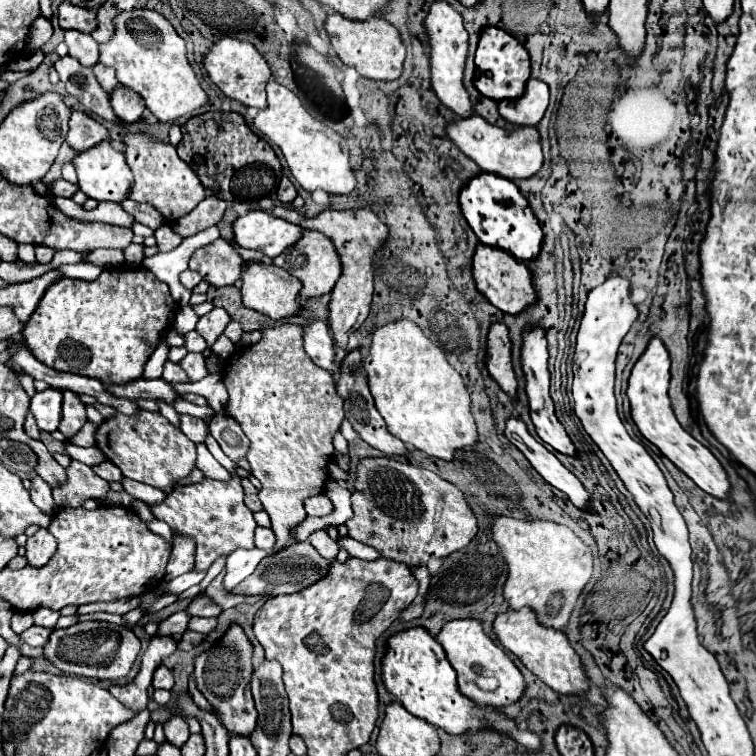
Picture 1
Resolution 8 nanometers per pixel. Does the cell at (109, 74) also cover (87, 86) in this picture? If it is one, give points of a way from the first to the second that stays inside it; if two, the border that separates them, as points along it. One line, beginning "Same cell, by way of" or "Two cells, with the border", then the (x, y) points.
Two cells, with the border (92, 68), (96, 80), (99, 82), (99, 85), (101, 85), (101, 87), (109, 94)

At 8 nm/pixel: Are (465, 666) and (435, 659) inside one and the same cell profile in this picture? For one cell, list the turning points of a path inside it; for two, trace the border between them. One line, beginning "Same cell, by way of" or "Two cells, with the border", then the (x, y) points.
Two cells, with the border (436, 636), (436, 640), (445, 650), (449, 663), (451, 663), (456, 671), (459, 691), (479, 707), (499, 709)

